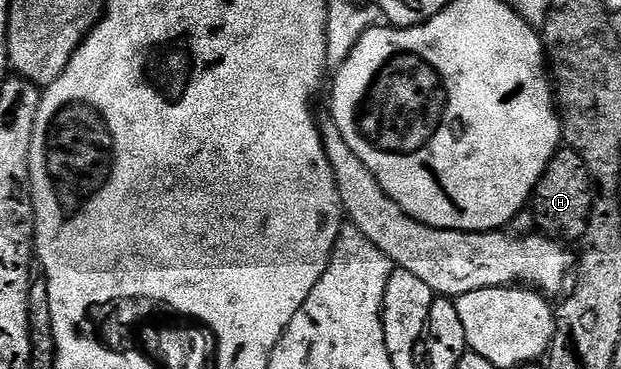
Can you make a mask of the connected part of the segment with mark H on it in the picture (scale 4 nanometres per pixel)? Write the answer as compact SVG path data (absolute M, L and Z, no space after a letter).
M560 148L547 164L543 178L535 184L533 208L538 232L553 241L582 242L587 230L587 220L591 214L592 196L593 182L591 172L585 167L585 159L581 159L581 155L577 155L577 151L573 148Z

